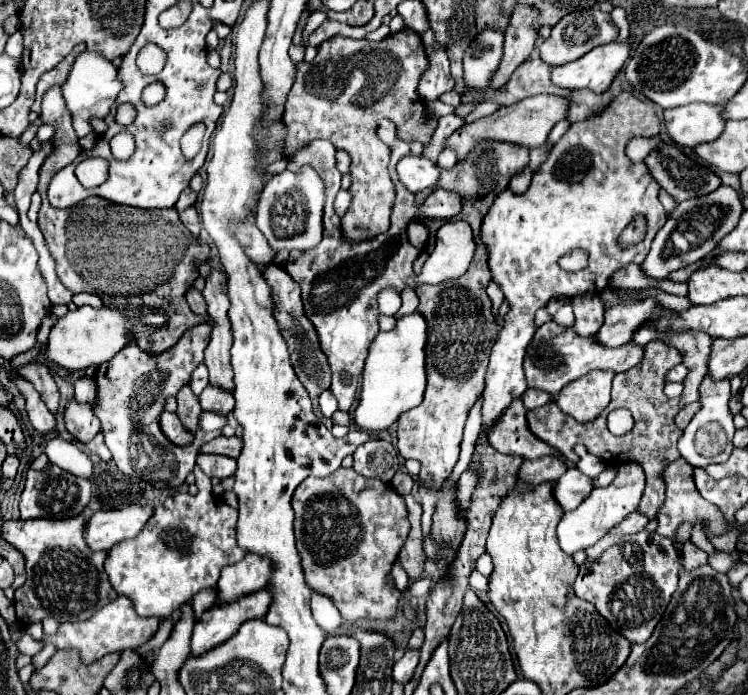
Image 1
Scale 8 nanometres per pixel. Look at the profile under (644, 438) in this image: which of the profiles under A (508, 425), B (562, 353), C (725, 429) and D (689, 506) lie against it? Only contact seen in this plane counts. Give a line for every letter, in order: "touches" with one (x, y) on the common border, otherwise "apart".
A: touches (539, 438)
B: touches (634, 366)
C: touches (677, 443)
D: touches (664, 485)

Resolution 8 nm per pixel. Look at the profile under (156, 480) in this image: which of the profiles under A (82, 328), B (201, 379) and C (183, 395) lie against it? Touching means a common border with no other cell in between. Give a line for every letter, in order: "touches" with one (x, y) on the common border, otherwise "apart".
A: touches (116, 352)
B: touches (193, 371)
C: touches (180, 388)

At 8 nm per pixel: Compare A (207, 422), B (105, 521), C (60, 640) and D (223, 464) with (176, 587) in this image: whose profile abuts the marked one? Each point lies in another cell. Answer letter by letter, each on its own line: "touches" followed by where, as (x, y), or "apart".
A: apart
B: touches (137, 535)
C: touches (137, 611)
D: touches (203, 471)

